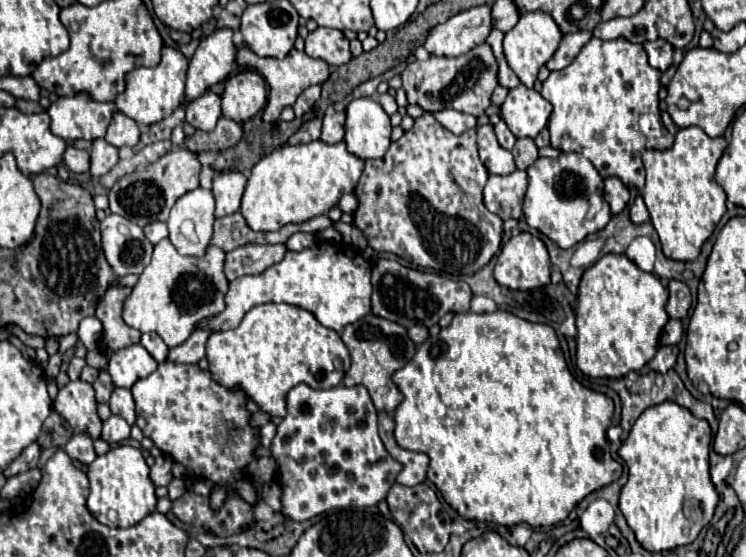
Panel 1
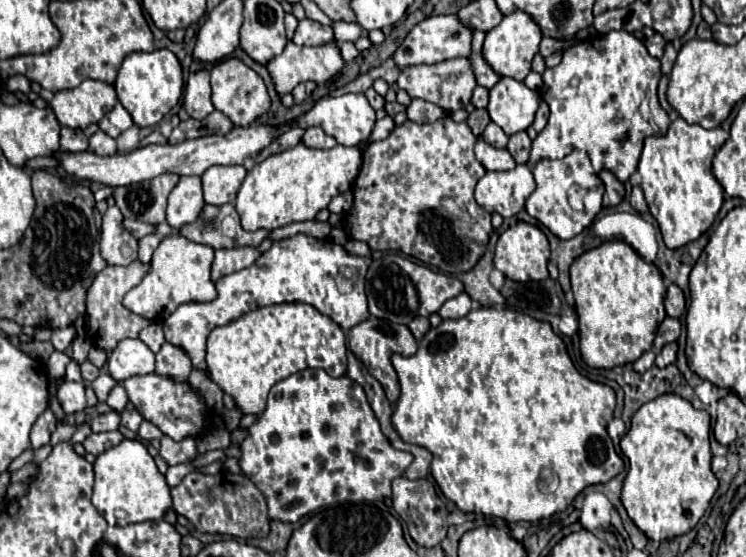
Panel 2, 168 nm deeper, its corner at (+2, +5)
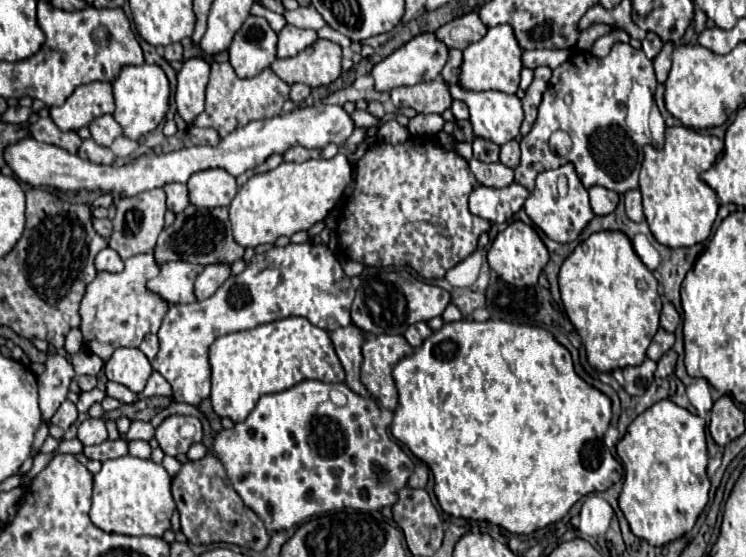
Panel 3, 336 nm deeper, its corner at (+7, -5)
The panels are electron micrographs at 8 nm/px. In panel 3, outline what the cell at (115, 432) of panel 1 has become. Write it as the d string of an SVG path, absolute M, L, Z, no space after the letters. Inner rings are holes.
M86 419L84 423L80 423L78 427L78 439L84 445L98 445L102 441L108 439L108 431L102 419Z

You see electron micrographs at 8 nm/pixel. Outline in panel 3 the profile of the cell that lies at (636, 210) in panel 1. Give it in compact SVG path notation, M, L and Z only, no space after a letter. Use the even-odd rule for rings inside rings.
M632 189L632 191L626 191L624 193L626 197L626 215L632 219L632 221L644 221L644 213L642 213L642 201L640 201L640 191L638 189Z

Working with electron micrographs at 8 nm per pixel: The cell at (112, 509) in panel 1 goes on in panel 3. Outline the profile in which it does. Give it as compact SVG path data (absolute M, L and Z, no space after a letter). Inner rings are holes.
M132 455L108 459L94 475L90 519L106 533L162 537L162 533L170 529L170 517L174 509L176 505L170 495L170 475L162 465L156 465L150 459L138 459Z

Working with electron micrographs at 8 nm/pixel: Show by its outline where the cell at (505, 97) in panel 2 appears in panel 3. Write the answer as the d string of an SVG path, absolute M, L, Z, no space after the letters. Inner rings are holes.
M454 85L452 95L468 105L476 137L504 145L520 135L524 109L516 95L504 95L502 91L462 91Z

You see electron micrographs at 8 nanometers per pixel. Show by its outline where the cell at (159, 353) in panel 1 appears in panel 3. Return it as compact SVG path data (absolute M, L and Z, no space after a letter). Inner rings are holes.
M146 335L142 345L140 345L140 351L152 361L156 357L156 353L158 353L158 337L156 335Z

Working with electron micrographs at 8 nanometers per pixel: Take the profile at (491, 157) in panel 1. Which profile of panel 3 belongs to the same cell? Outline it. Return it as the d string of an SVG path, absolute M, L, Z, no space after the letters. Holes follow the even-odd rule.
M472 159L470 171L478 179L478 183L488 187L506 187L514 183L514 171L510 167L504 167L502 163L480 163L480 159Z

